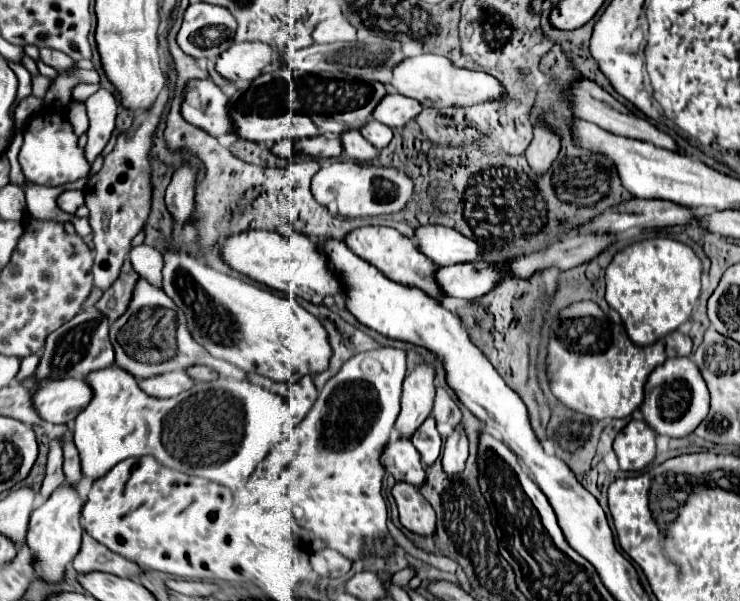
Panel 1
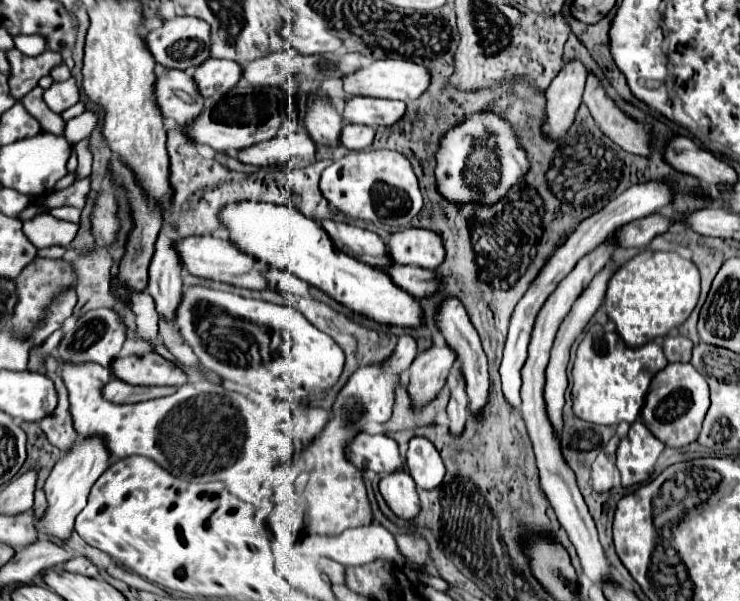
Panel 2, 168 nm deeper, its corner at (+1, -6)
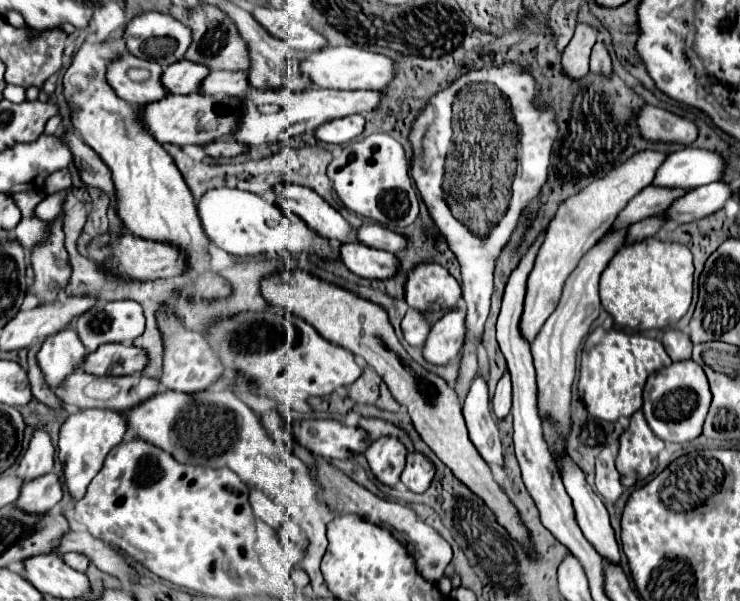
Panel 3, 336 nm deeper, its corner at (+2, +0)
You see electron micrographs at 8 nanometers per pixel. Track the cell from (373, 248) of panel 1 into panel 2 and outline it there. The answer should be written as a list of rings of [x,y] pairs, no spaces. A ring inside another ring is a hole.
[[[323,220],[321,226],[329,234],[333,244],[341,252],[353,256],[355,260],[365,262],[373,268],[381,268],[381,270],[385,270],[385,266],[393,264],[393,260],[387,256],[389,250],[379,234],[351,226],[351,224],[333,222],[333,220]]]

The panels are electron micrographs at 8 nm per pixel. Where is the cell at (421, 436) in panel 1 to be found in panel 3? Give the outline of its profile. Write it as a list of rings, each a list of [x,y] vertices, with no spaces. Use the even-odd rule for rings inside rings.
[[[414,452],[414,454],[408,454],[408,462],[406,462],[406,468],[404,468],[400,480],[408,490],[420,494],[430,486],[434,472],[436,470],[434,470],[432,462],[424,454]]]

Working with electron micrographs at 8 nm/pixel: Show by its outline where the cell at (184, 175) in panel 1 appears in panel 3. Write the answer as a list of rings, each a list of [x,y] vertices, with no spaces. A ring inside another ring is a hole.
[[[160,308],[158,324],[160,324],[160,330],[164,332],[164,346],[166,346],[164,372],[160,378],[162,388],[174,390],[174,392],[184,392],[184,394],[210,390],[224,374],[224,366],[220,366],[218,354],[206,344],[206,340],[198,332],[186,330],[182,326],[182,322],[170,314],[168,308]]]

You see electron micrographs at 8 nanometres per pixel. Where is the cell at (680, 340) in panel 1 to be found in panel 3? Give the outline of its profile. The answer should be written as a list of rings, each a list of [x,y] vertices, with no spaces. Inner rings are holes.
[[[666,330],[662,336],[662,344],[668,352],[668,356],[676,362],[676,360],[688,360],[692,356],[692,342],[690,336],[682,330]]]

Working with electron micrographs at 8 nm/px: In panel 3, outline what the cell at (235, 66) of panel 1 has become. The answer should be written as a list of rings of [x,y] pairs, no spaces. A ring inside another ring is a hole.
[[[180,60],[176,64],[170,64],[164,70],[164,76],[160,78],[164,88],[168,88],[170,94],[192,94],[198,90],[200,82],[208,76],[208,68],[202,64],[194,64],[188,60]]]

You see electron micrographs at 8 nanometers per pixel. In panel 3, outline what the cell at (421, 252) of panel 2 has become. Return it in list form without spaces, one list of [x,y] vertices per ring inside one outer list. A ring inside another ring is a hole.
[[[362,224],[356,230],[356,240],[364,246],[376,248],[376,250],[386,250],[386,252],[400,252],[408,240],[392,230],[382,228],[380,224]]]

